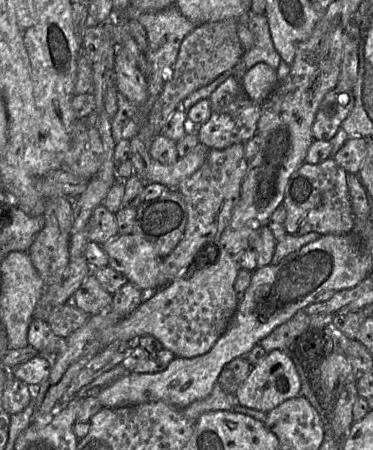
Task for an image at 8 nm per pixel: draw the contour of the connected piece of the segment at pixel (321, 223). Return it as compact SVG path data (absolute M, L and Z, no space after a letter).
M330 157L318 164L304 162L289 178L284 193L282 204L286 209L287 234L301 236L315 232L320 235L342 235L351 232L354 216L346 175L346 171Z

